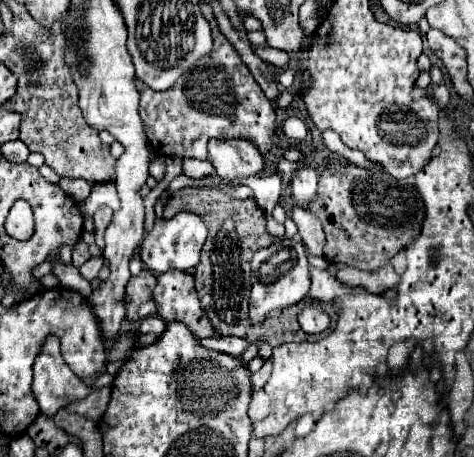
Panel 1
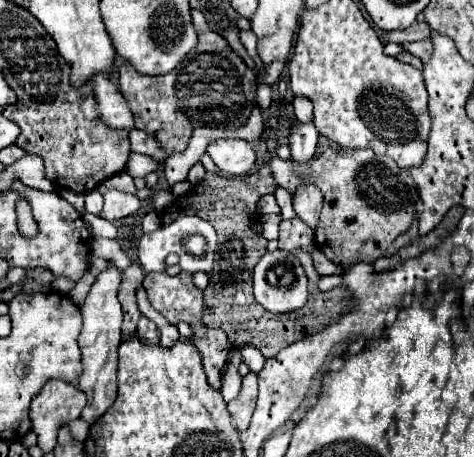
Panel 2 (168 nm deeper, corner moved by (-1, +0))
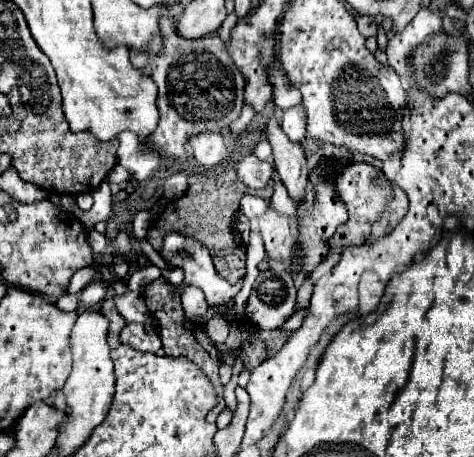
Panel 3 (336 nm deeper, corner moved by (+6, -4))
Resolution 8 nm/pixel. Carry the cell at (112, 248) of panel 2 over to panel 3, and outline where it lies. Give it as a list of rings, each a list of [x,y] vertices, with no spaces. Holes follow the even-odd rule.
[[[94,265],[84,269],[84,271],[80,271],[80,273],[76,273],[74,279],[68,285],[68,293],[80,293],[96,277],[96,273],[98,273],[98,267],[94,267]]]

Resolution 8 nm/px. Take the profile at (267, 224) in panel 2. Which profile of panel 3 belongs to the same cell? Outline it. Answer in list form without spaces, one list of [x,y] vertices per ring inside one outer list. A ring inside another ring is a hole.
[[[252,233],[250,235],[250,243],[248,243],[248,275],[246,275],[246,281],[252,281],[258,277],[258,269],[256,265],[264,259],[264,245],[262,245],[262,237]]]

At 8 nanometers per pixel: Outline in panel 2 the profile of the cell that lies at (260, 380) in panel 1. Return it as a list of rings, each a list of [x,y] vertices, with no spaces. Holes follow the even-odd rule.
[[[249,373],[243,377],[241,393],[233,401],[229,401],[229,411],[233,415],[233,425],[237,427],[237,431],[245,431],[249,427],[255,403],[257,403],[257,373]]]

